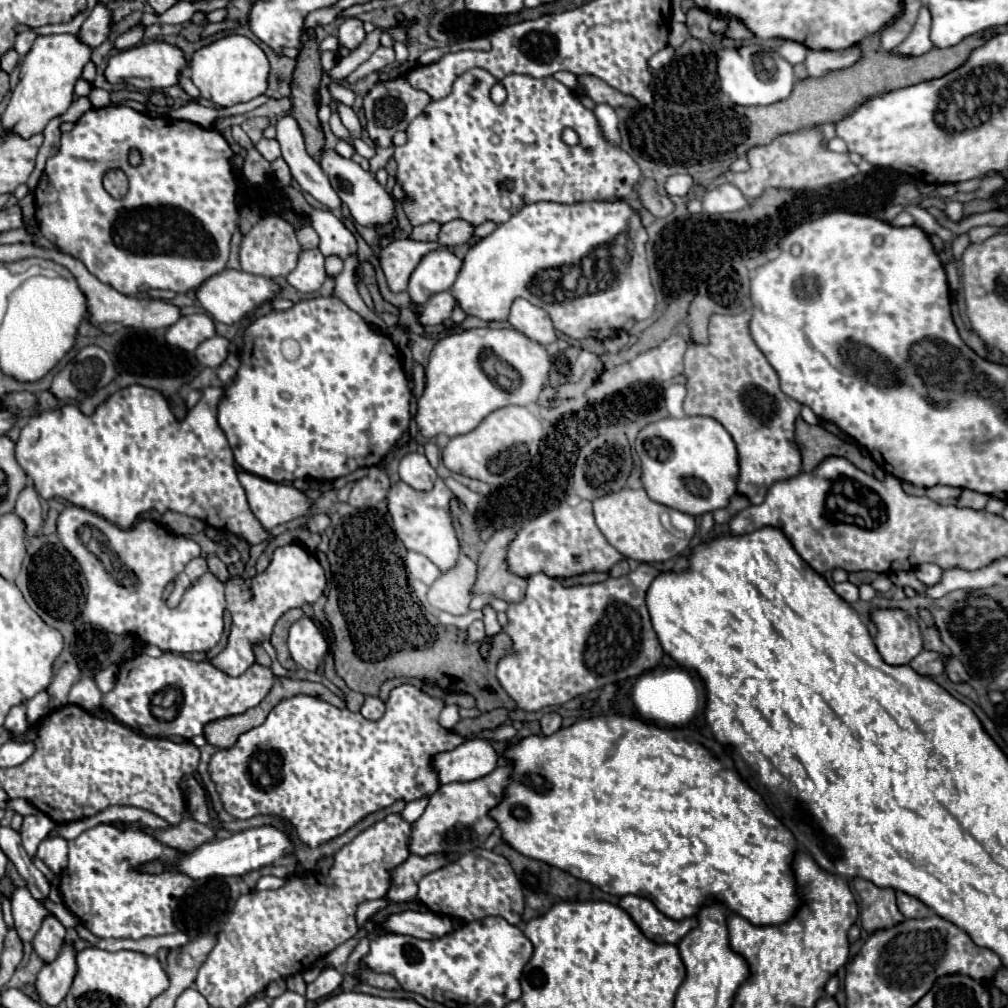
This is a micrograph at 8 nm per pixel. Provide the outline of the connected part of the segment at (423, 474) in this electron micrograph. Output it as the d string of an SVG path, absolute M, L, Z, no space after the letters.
M423 453L403 455L403 459L399 463L399 475L401 475L403 483L407 483L419 491L433 489L433 483L437 479L435 469L429 465L429 461Z

